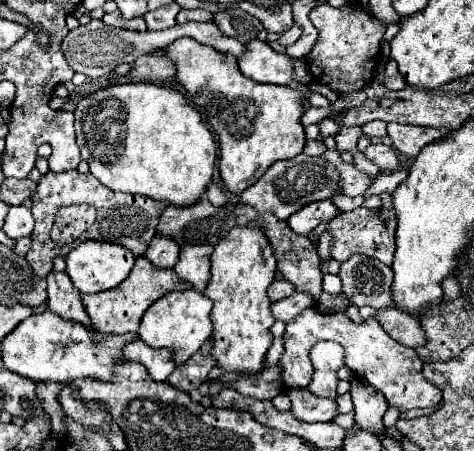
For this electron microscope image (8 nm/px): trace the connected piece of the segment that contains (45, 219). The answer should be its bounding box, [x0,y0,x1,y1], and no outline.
[25,169,167,277]

